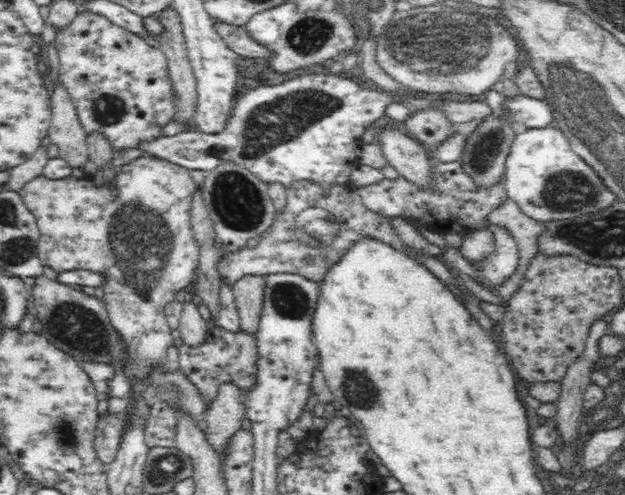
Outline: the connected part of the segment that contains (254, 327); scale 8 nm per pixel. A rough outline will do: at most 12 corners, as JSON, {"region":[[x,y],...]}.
{"region":[[264,275],[231,285],[240,330],[256,334],[265,293]]}

